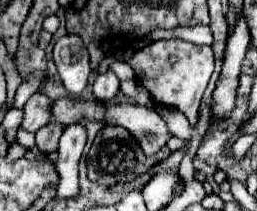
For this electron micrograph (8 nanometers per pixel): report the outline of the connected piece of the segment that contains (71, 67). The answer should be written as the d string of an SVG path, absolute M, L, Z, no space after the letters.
M74 34L58 38L54 44L54 62L70 96L80 96L90 74L90 58L82 39Z

